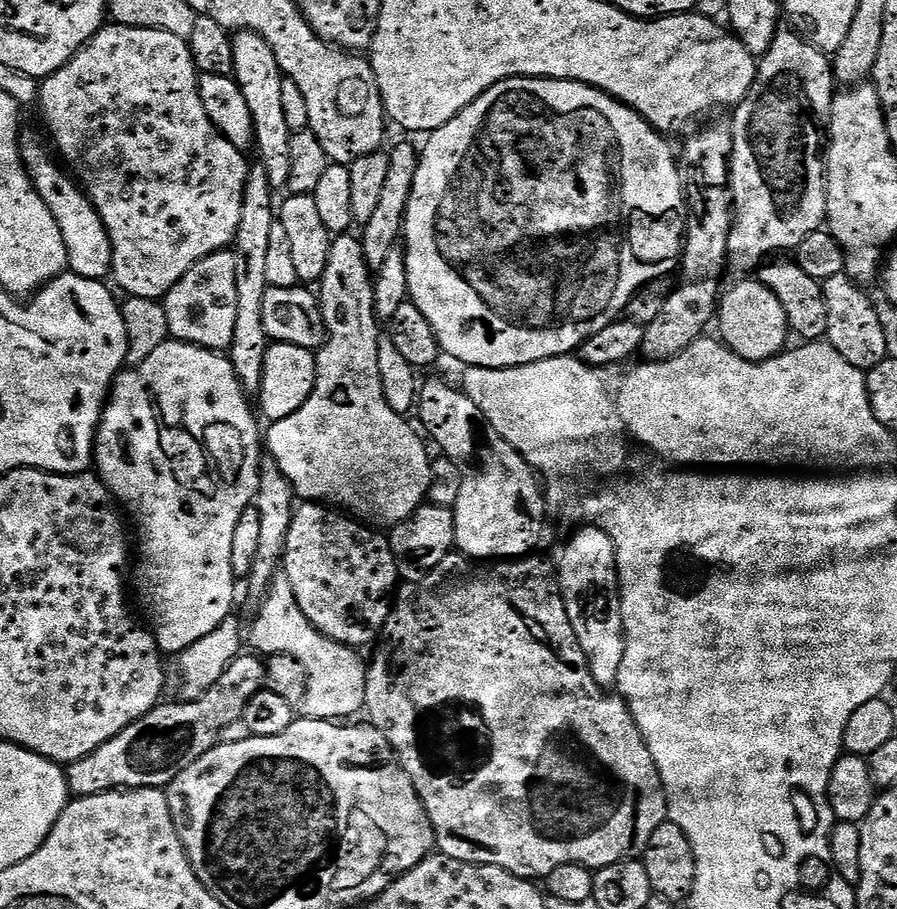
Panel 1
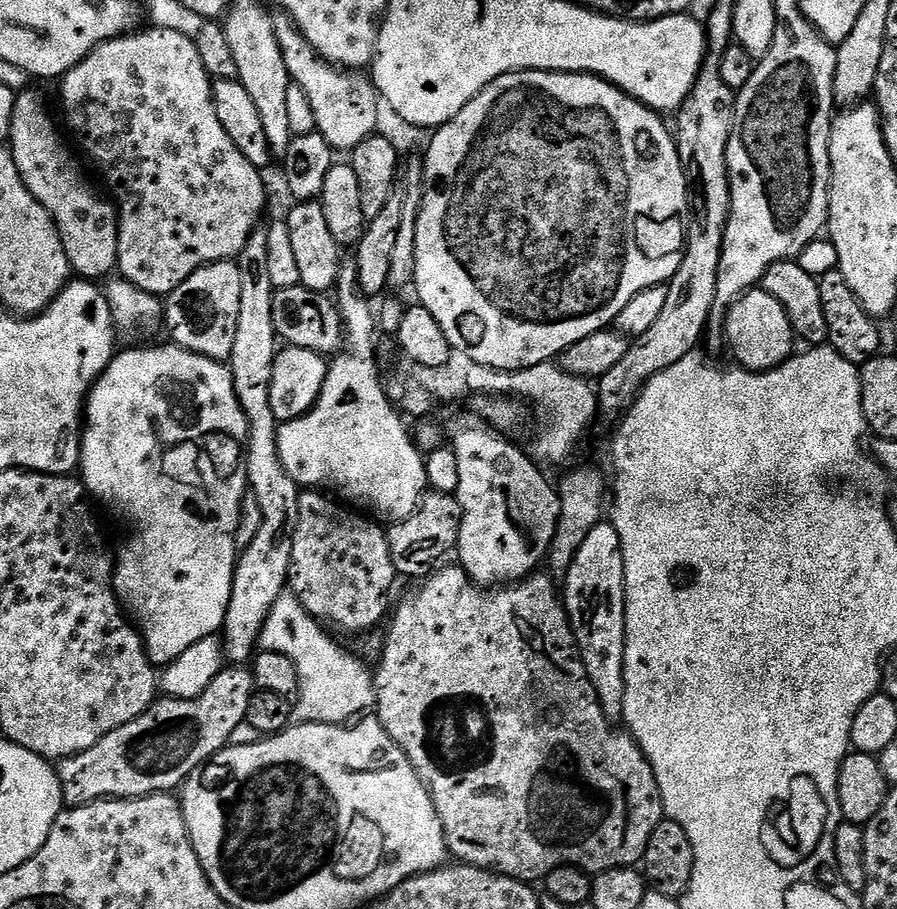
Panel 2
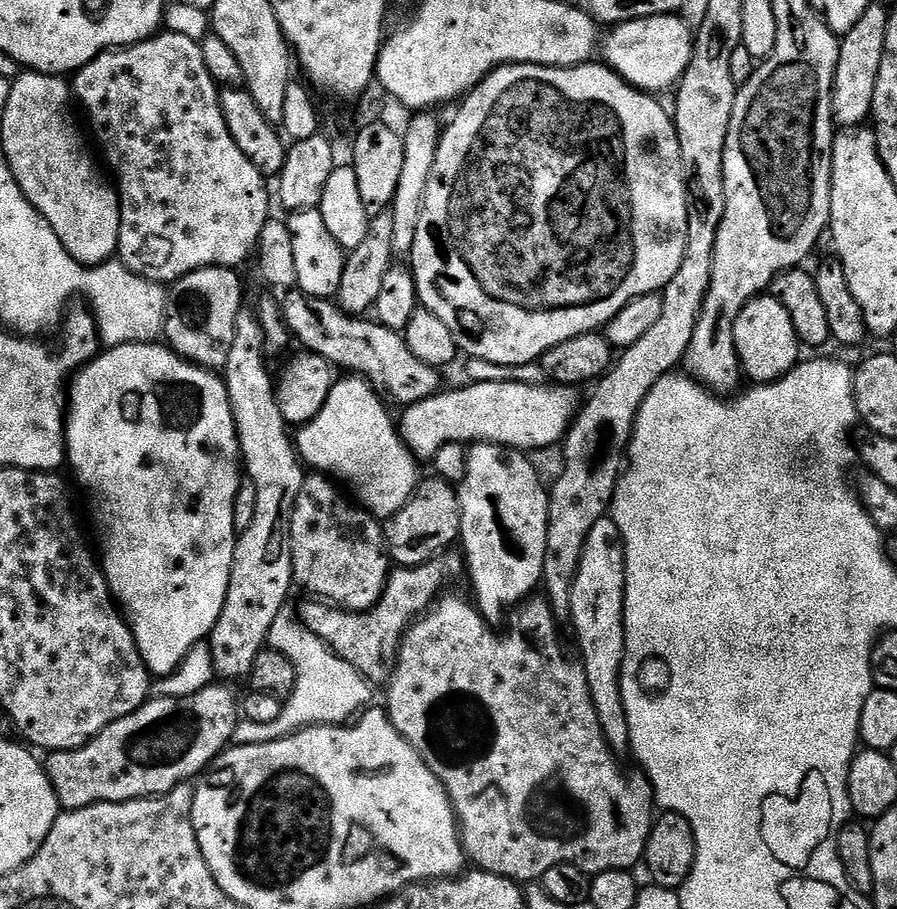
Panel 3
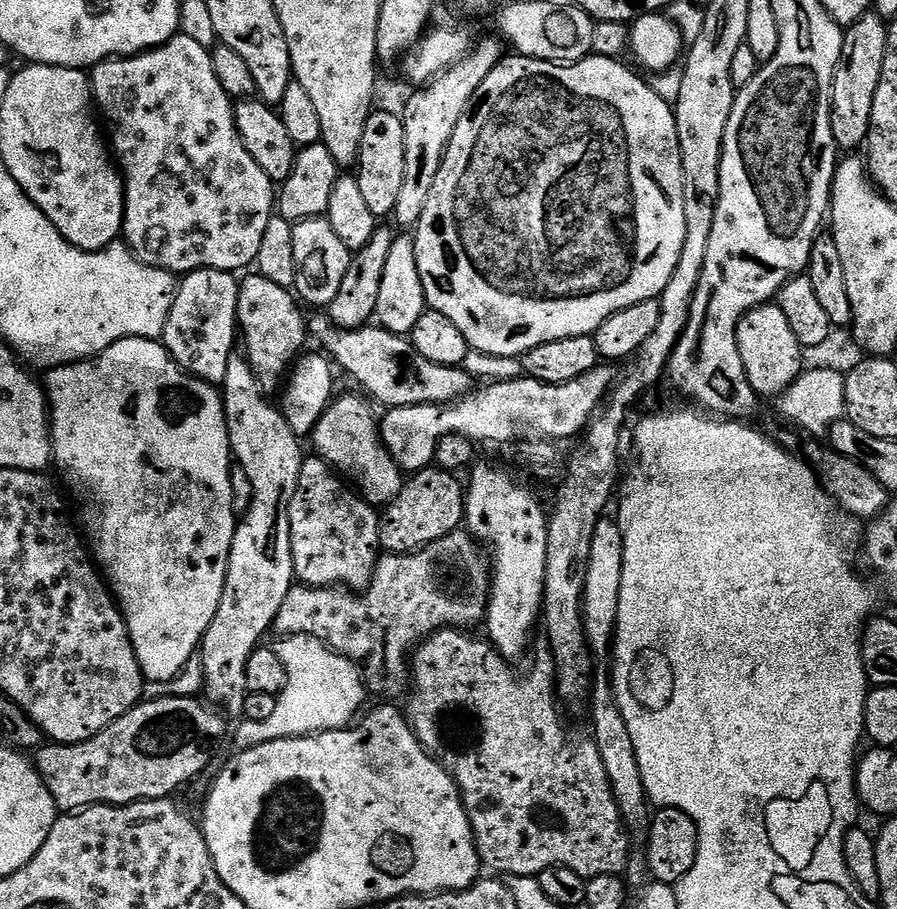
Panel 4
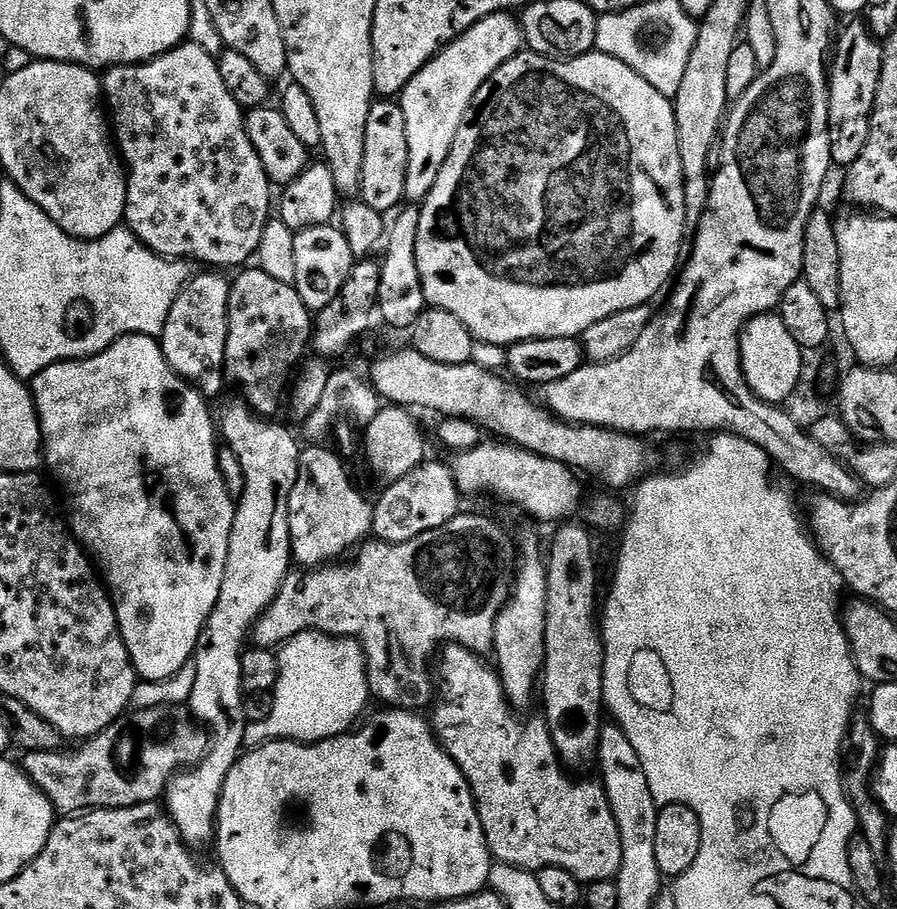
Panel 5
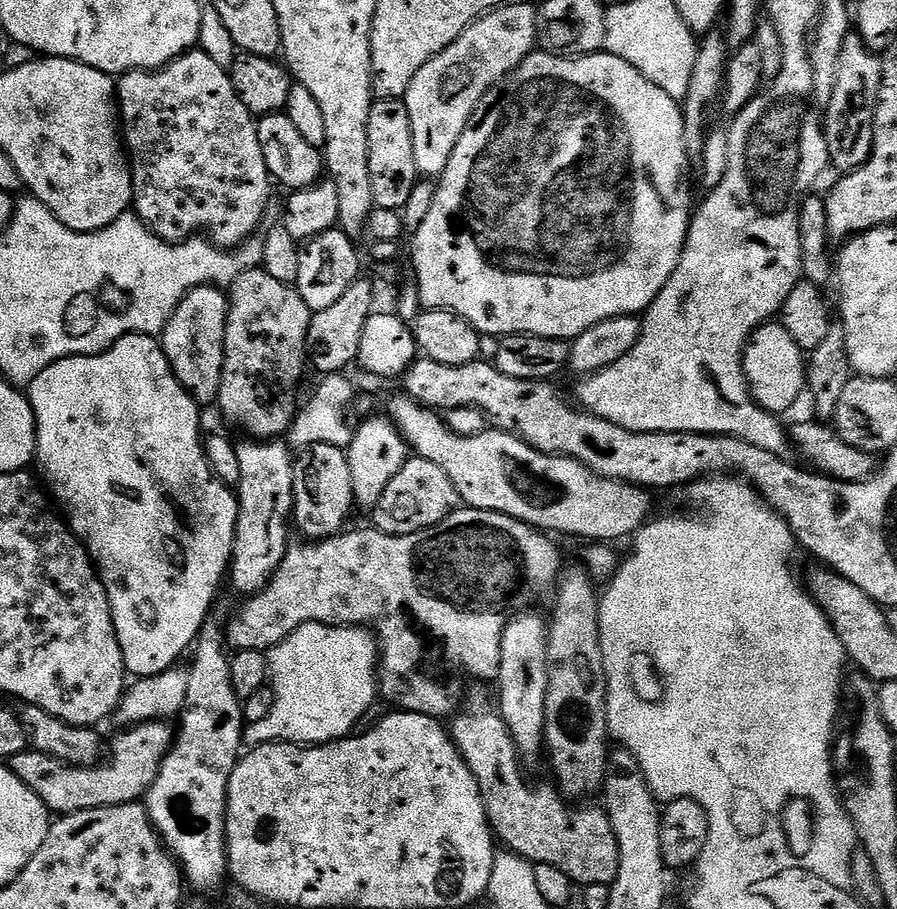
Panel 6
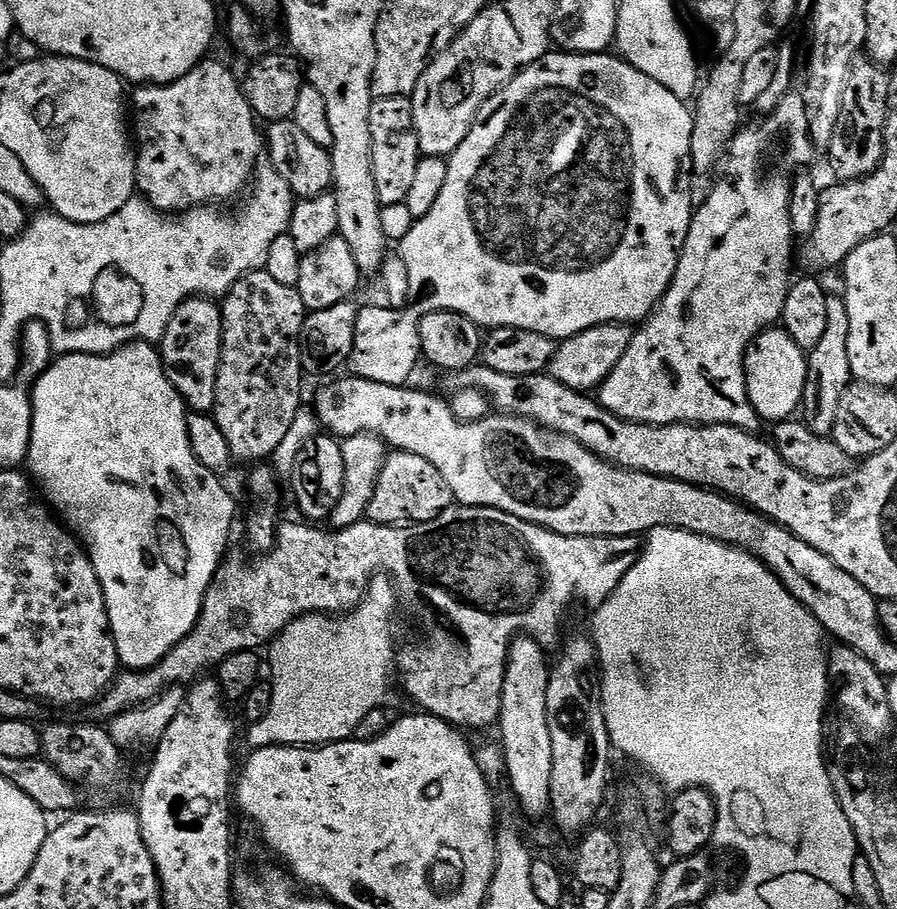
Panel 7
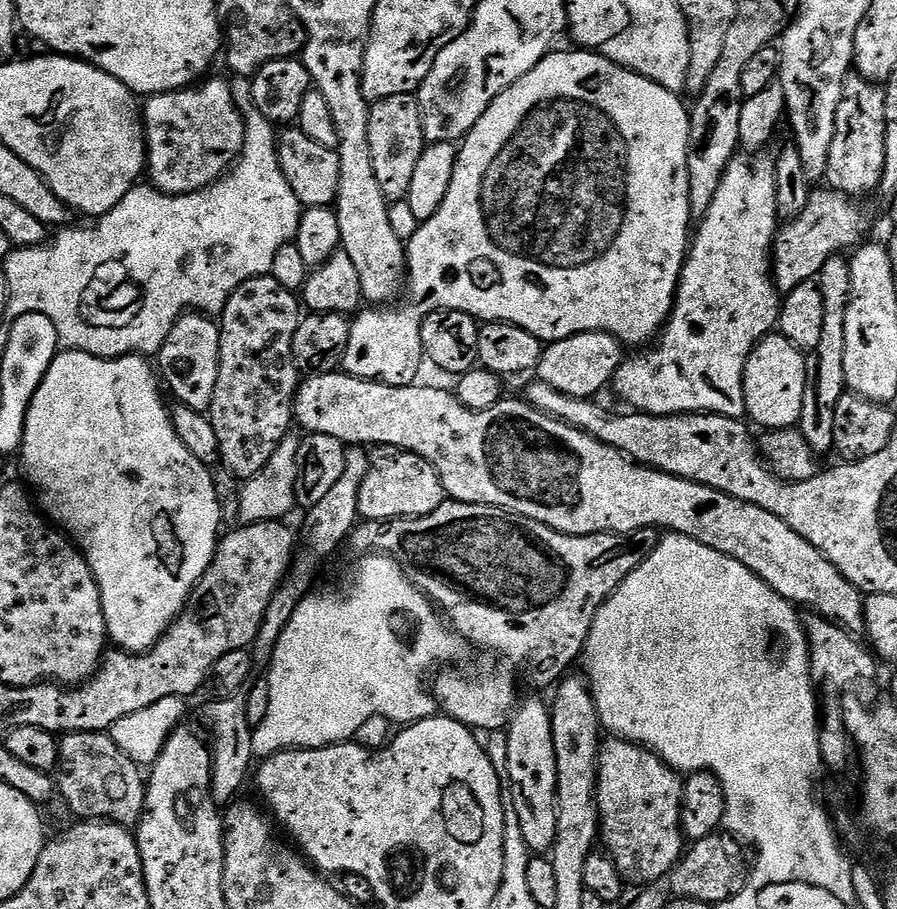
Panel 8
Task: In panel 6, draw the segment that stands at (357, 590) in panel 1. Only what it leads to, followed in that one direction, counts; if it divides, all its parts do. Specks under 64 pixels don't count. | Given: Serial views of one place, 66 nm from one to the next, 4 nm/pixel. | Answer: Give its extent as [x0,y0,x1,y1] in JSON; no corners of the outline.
[292,445,354,541]

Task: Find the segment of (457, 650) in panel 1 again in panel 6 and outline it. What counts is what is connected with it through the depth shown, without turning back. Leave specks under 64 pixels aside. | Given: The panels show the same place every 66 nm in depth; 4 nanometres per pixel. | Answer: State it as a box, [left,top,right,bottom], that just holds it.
[450,708,620,886]

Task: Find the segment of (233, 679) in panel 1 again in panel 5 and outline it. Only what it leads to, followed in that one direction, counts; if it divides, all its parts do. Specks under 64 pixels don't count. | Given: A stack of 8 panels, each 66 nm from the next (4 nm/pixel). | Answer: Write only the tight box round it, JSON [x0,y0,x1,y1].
[23,704,210,816]

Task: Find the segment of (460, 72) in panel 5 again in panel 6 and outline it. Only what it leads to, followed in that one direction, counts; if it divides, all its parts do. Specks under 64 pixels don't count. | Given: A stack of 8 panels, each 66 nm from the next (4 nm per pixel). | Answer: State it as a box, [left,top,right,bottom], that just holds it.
[402,2,537,178]

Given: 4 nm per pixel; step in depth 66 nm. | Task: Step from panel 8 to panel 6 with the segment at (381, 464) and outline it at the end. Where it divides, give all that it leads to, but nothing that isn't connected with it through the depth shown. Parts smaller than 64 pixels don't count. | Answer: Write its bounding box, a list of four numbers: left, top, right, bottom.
[370,455,461,536]

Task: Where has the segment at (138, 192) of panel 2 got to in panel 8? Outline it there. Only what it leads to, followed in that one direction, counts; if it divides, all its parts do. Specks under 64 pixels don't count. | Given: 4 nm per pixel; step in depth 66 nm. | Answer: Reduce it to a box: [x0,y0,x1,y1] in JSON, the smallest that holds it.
[143,79,244,196]

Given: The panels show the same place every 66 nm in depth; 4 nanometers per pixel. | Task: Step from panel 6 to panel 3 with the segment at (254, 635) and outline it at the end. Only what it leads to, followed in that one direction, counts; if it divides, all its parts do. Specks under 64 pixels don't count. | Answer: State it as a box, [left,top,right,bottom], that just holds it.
[298,554,465,685]

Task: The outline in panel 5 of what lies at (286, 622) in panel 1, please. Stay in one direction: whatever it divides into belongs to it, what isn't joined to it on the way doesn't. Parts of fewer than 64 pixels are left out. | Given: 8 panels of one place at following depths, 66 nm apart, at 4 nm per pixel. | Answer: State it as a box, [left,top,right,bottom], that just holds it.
[248,632,370,742]

